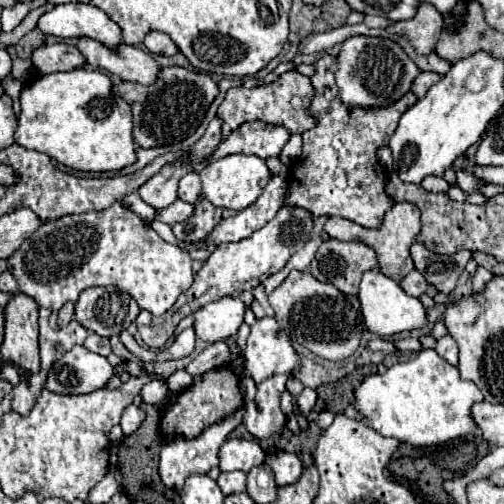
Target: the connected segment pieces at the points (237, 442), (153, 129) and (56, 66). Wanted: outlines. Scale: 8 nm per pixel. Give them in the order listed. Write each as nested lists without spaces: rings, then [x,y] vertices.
[[[243,438],[227,440],[219,450],[219,470],[221,472],[249,472],[253,466],[265,462],[265,452],[257,442],[249,442]]]
[[[165,66],[159,70],[157,80],[153,84],[145,86],[137,82],[121,82],[113,86],[113,94],[121,96],[131,106],[135,142],[141,148],[155,148],[163,144],[171,146],[191,136],[203,122],[219,90],[215,80],[207,74],[179,66]]]
[[[47,44],[47,46],[35,48],[31,54],[31,60],[39,74],[73,70],[85,64],[85,58],[81,56],[81,52],[69,44]]]

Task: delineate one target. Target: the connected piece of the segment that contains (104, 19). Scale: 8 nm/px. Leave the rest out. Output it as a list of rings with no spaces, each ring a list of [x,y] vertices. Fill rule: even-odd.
[[[59,4],[41,14],[37,28],[59,38],[89,36],[109,48],[117,48],[121,42],[119,26],[93,4]]]

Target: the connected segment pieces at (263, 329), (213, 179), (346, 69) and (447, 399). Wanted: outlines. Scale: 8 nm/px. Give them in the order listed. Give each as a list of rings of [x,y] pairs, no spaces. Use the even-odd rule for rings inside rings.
[[[275,318],[257,320],[251,326],[243,350],[243,374],[255,384],[275,374],[293,372],[299,366],[299,356],[289,338],[283,334]]]
[[[231,154],[225,156],[221,160],[209,162],[201,172],[201,182],[203,182],[203,196],[219,206],[219,208],[233,208],[233,210],[243,210],[247,206],[251,206],[257,196],[261,194],[261,190],[265,188],[265,184],[271,178],[271,172],[265,164],[263,158],[259,156],[245,156],[245,154]]]
[[[351,36],[341,44],[341,52],[337,56],[339,70],[335,74],[339,96],[343,104],[349,106],[387,106],[399,100],[421,72],[415,62],[405,54],[405,50],[389,40],[389,38],[373,38],[373,36]]]
[[[421,350],[417,358],[407,362],[393,364],[385,374],[371,374],[355,388],[355,408],[359,416],[367,420],[367,426],[377,430],[383,436],[397,438],[399,442],[407,442],[413,446],[433,446],[443,444],[447,440],[465,436],[475,432],[475,424],[471,418],[471,406],[481,402],[483,394],[473,382],[465,382],[459,378],[459,370],[437,356],[435,350]]]

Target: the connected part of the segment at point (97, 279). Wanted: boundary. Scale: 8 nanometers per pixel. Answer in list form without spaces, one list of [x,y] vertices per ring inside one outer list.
[[[115,202],[101,212],[83,212],[61,216],[57,220],[43,222],[37,232],[21,244],[21,248],[7,258],[9,272],[19,284],[19,292],[35,298],[35,302],[49,310],[59,310],[65,302],[75,302],[85,288],[91,286],[117,286],[129,292],[137,300],[139,308],[151,312],[153,316],[163,316],[175,300],[193,284],[191,258],[179,246],[165,242],[149,222],[141,220],[121,202]]]

